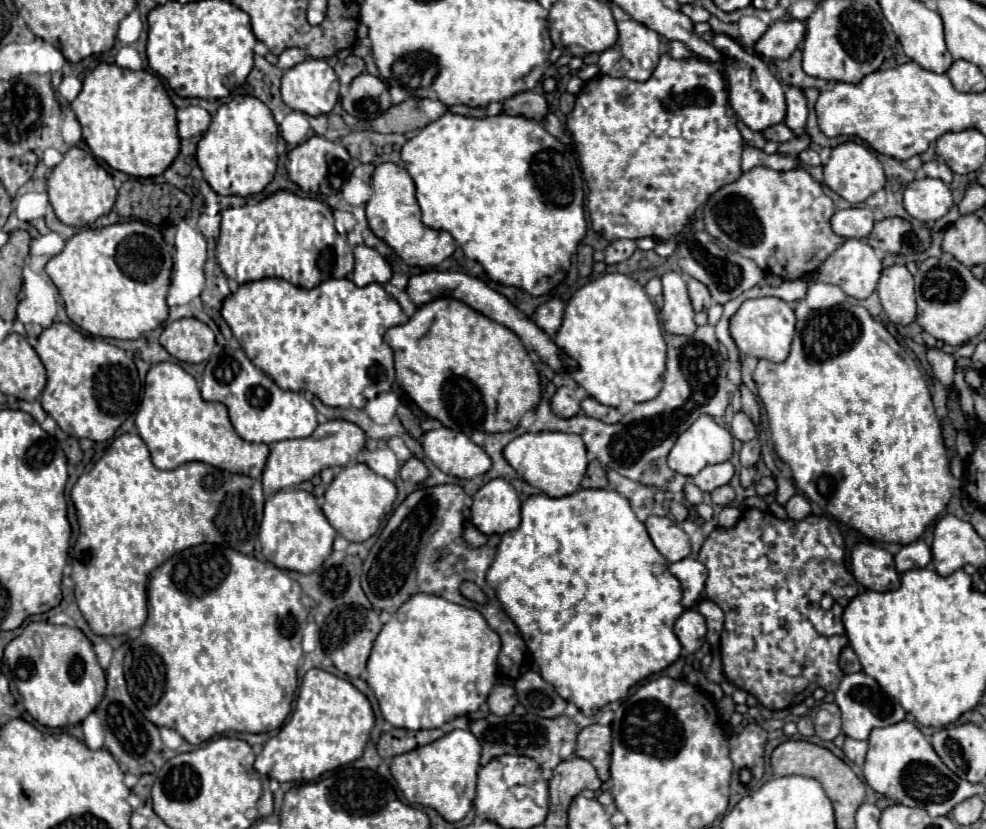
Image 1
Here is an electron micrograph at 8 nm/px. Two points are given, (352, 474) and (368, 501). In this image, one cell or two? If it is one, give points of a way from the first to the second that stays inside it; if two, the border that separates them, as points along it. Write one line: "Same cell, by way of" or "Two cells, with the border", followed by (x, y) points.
Same cell, by way of (358, 487)

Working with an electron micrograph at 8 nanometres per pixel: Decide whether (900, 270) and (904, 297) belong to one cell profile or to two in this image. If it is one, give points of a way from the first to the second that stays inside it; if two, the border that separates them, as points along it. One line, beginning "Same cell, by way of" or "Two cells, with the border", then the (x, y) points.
Same cell, by way of (893, 285)

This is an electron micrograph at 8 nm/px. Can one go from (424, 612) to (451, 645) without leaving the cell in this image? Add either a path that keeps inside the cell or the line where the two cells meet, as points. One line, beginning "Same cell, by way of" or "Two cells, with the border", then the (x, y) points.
Same cell, by way of (428, 626), (445, 631), (453, 645)

